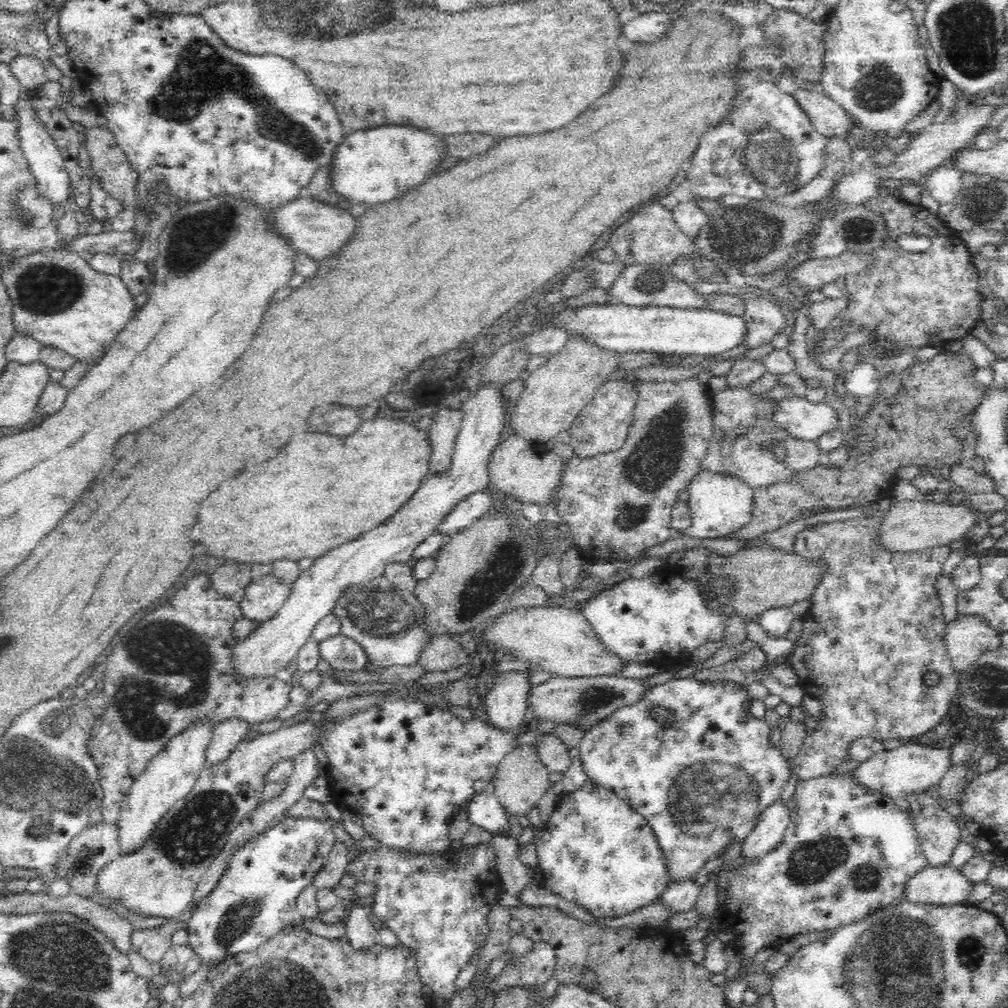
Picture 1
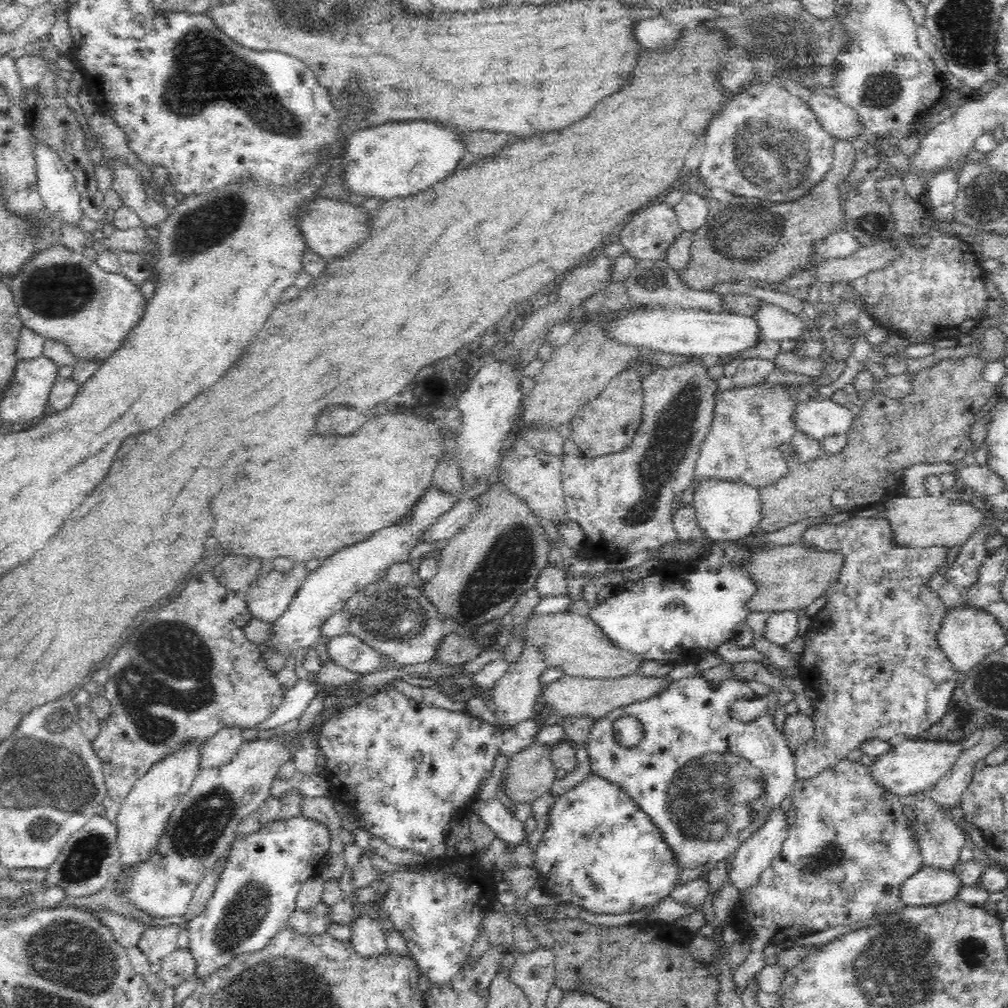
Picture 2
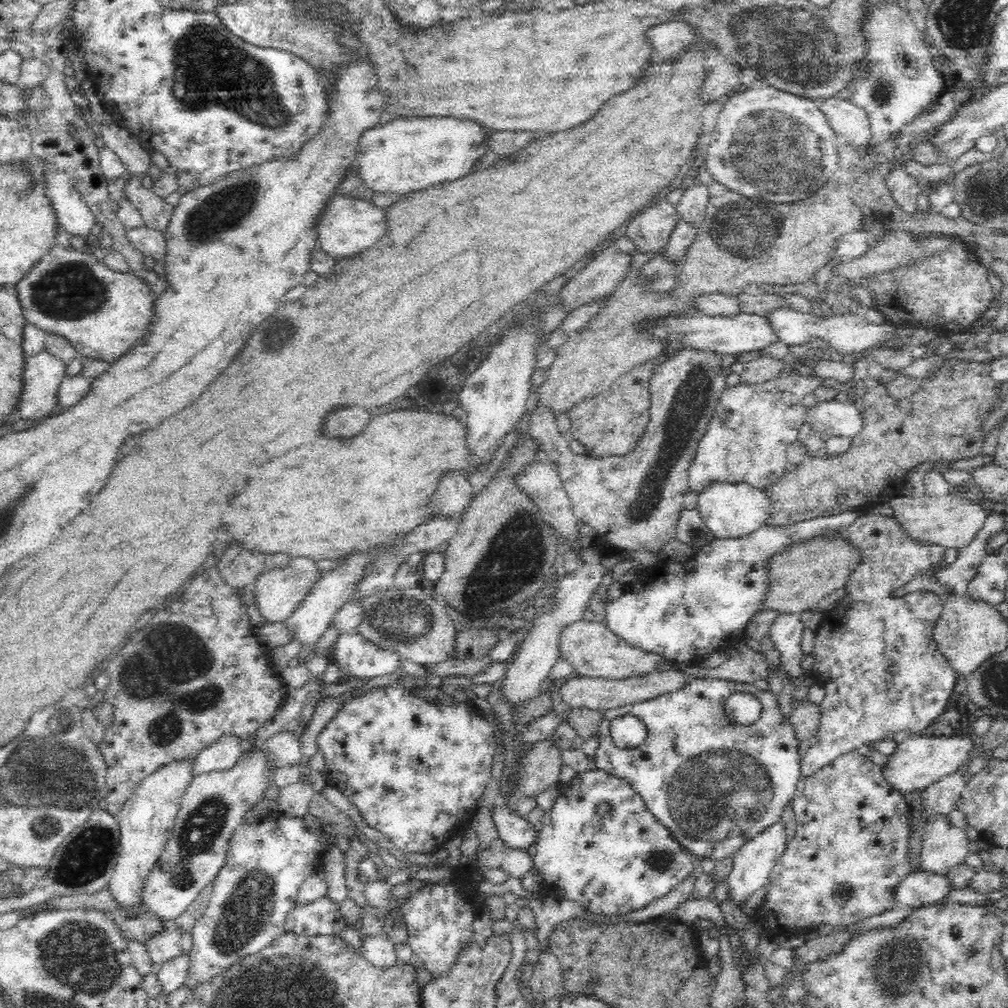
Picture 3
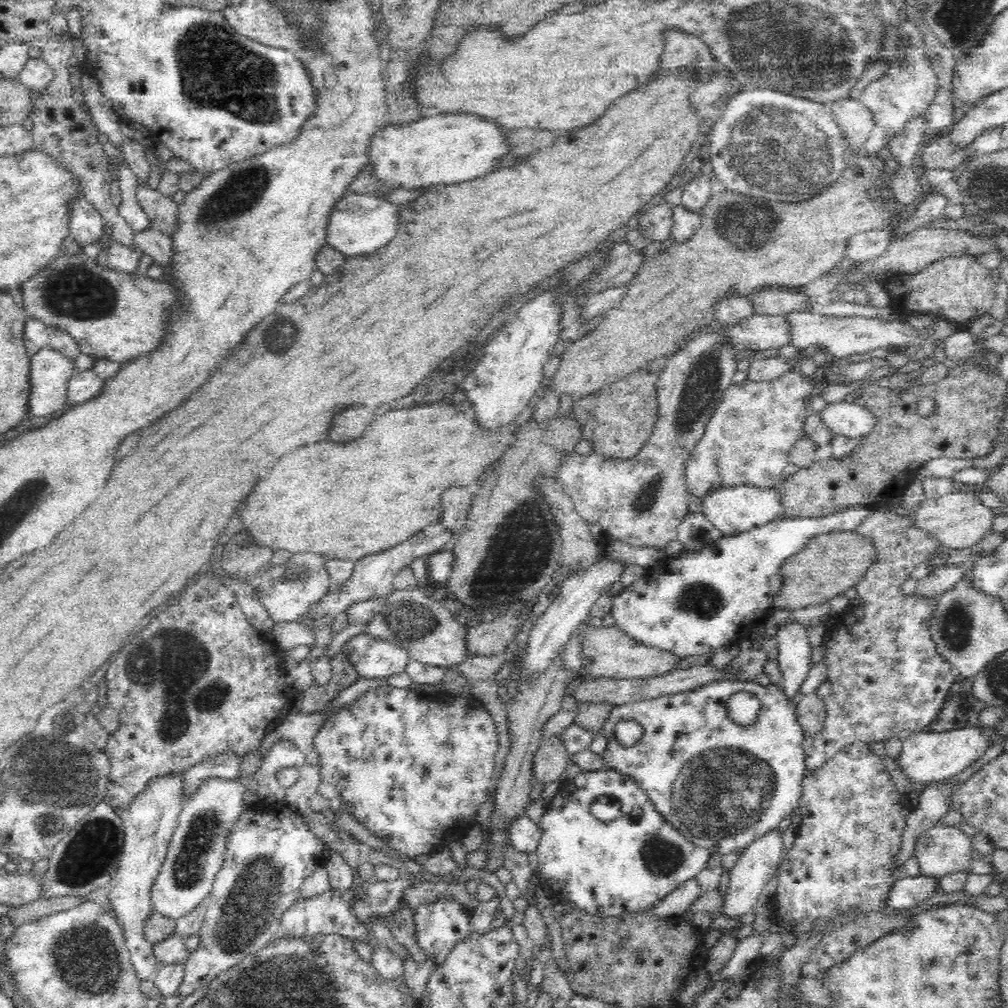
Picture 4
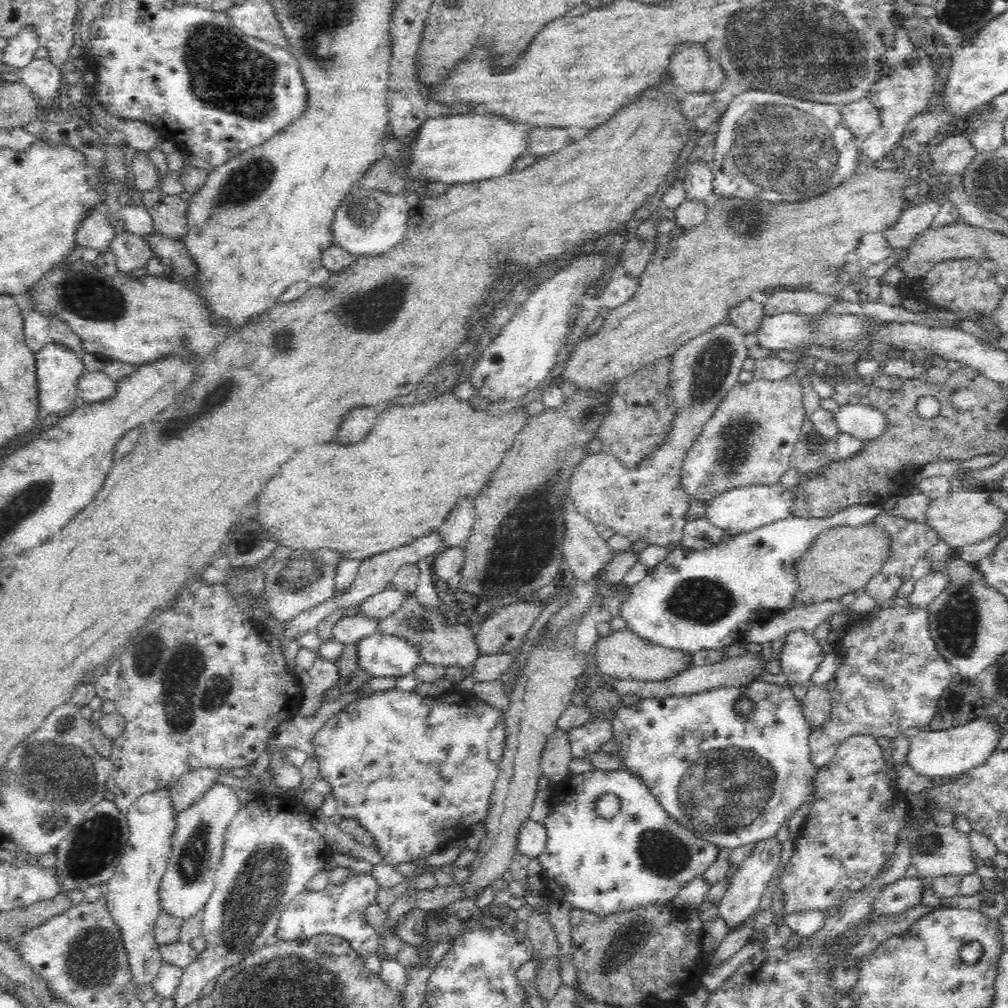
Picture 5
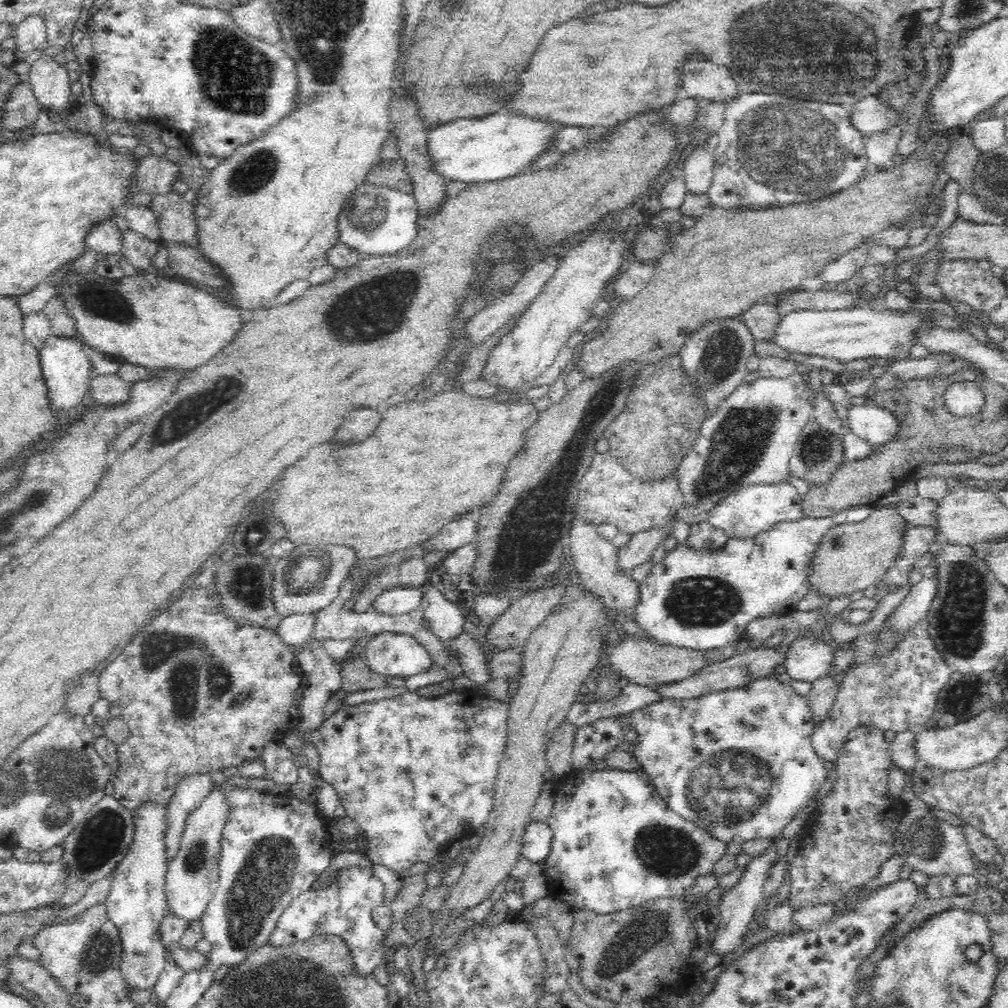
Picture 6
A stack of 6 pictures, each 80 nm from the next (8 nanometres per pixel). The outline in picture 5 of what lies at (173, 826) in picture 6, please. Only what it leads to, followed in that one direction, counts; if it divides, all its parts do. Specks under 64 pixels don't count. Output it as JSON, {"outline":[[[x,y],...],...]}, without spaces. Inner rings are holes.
{"outline":[[[200,768],[183,774],[170,793],[173,817],[177,819],[182,811],[188,810],[190,806],[198,802],[217,783],[218,776],[224,772],[228,770]]]}

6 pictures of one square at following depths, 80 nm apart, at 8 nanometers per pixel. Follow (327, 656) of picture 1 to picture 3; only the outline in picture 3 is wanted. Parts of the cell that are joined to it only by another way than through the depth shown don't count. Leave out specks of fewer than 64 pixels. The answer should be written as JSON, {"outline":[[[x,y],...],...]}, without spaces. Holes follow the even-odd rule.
{"outline":[[[360,633],[340,634],[334,644],[332,659],[336,659],[342,668],[346,666],[354,677],[367,679],[392,675],[401,669],[404,661],[396,649],[384,649]]]}

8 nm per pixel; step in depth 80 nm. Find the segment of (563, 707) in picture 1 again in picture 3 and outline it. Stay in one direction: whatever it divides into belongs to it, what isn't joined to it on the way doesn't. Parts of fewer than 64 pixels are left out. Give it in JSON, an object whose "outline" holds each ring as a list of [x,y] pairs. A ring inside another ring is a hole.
{"outline":[[[682,669],[654,671],[644,676],[632,676],[620,680],[572,675],[560,685],[558,693],[570,708],[588,707],[607,711],[626,704],[648,701],[662,694],[676,693],[676,690],[682,690],[694,678],[696,676],[690,676]]]}

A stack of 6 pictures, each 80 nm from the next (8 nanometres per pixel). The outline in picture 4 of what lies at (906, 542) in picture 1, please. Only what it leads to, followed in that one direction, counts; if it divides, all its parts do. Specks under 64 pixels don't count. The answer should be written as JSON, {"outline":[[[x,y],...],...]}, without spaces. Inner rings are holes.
{"outline":[[[958,482],[954,485],[954,490],[944,496],[926,498],[920,504],[920,508],[910,514],[910,519],[916,523],[916,526],[928,531],[934,535],[940,542],[940,546],[949,549],[965,549],[972,547],[982,541],[989,532],[994,528],[994,518],[997,518],[996,512],[988,506],[984,506],[978,499],[978,492],[982,491],[983,487],[973,486],[968,484],[962,485]]]}

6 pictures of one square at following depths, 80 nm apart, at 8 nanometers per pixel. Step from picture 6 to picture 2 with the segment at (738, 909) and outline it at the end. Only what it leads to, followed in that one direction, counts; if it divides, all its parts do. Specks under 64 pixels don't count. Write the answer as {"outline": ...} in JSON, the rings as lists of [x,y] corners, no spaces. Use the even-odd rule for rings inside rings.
{"outline":[[[776,808],[772,810],[768,822],[739,846],[732,855],[732,869],[729,872],[730,882],[738,893],[758,887],[764,870],[772,866],[776,856],[780,856],[788,832],[786,813]]]}

